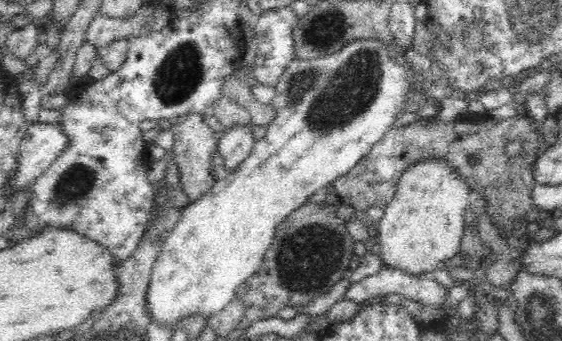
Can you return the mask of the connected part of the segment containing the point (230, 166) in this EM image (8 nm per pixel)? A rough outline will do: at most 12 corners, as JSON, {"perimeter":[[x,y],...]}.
{"perimeter":[[253,125],[224,129],[218,152],[229,172],[255,145]]}

